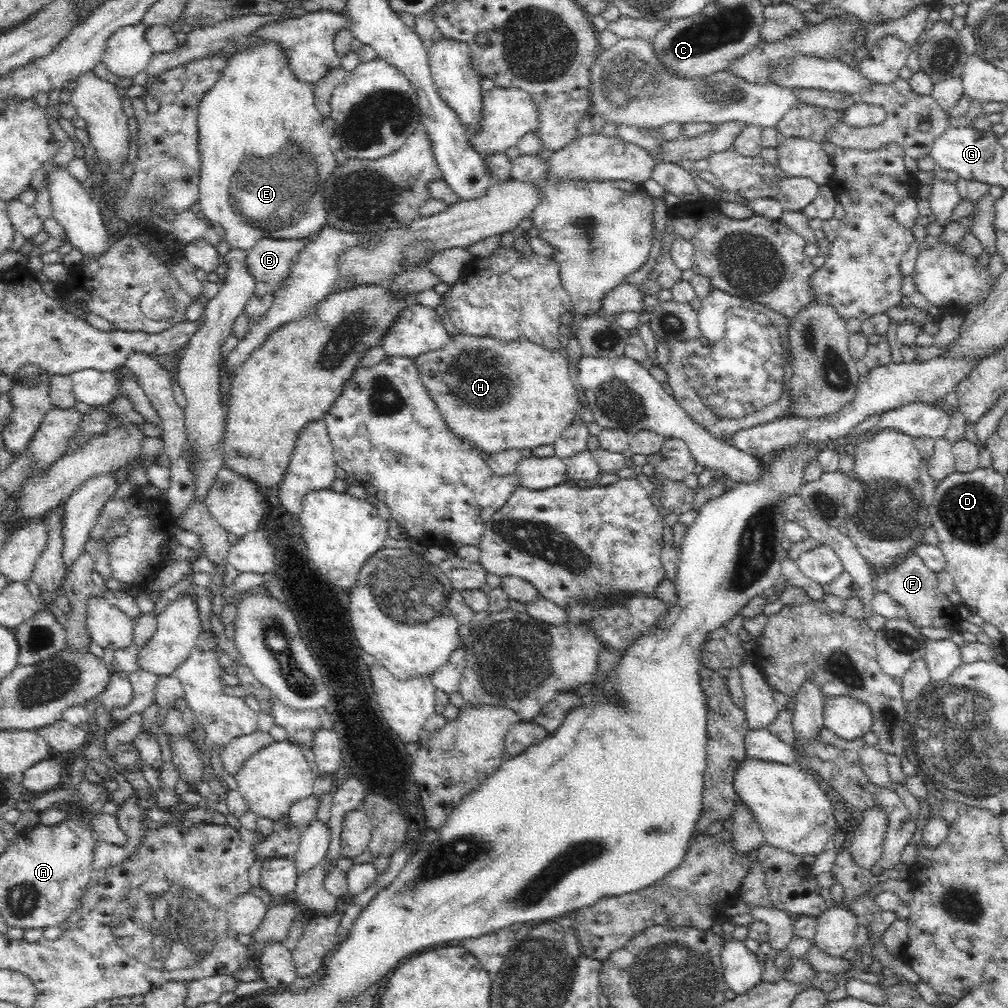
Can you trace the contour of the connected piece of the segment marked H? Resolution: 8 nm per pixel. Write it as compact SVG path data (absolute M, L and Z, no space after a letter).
M450 335L438 350L423 352L413 361L420 382L435 401L447 427L488 454L552 445L562 429L572 422L574 409L579 403L573 376L568 374L567 358L523 336L501 341L494 337Z

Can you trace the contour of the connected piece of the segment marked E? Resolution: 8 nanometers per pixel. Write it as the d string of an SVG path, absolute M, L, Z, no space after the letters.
M268 40L262 41L260 45L248 45L242 42L238 53L230 56L228 67L220 74L216 84L204 94L204 98L199 103L197 113L198 151L200 151L201 162L199 199L197 200L200 206L199 214L211 220L217 230L221 230L225 234L224 242L227 242L230 247L243 251L250 250L257 240L300 240L302 237L315 234L327 222L327 210L323 205L323 196L326 193L325 186L328 177L337 162L334 159L334 151L330 147L332 137L324 127L324 119L315 105L313 85L296 80L291 70L288 69L288 58L284 57L280 45Z

